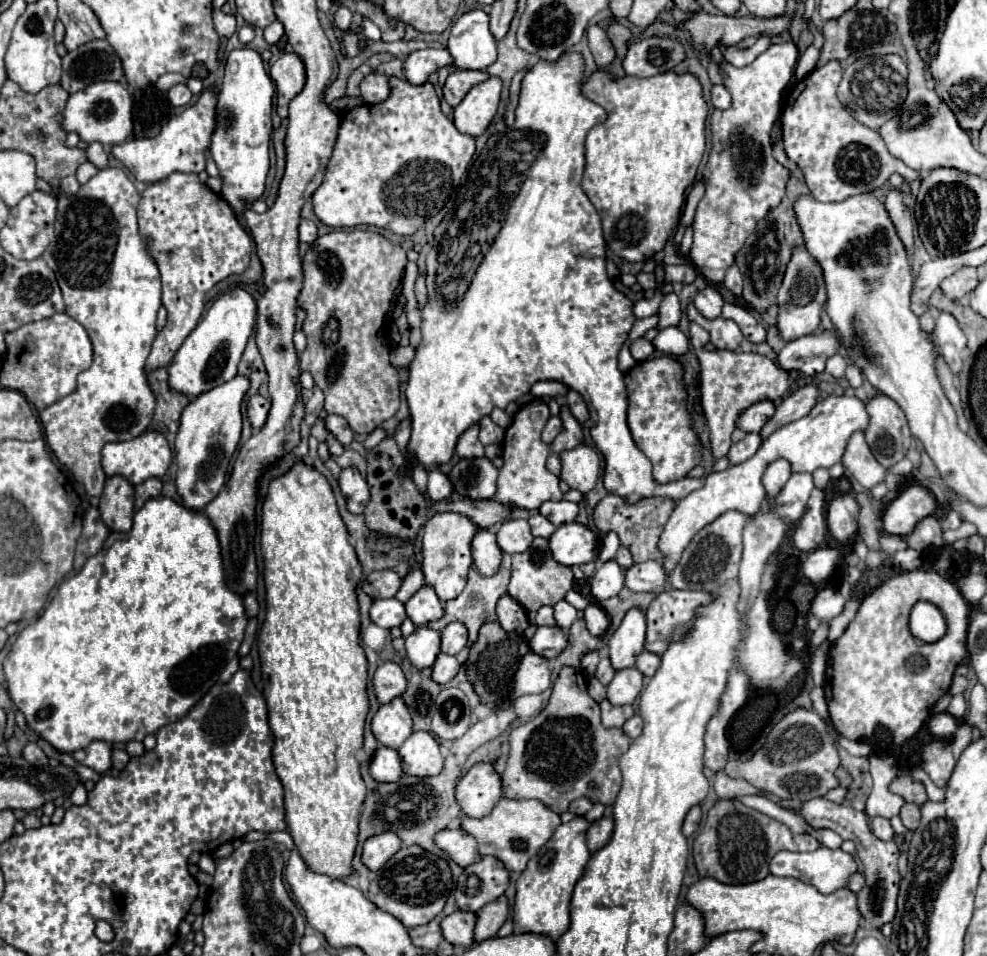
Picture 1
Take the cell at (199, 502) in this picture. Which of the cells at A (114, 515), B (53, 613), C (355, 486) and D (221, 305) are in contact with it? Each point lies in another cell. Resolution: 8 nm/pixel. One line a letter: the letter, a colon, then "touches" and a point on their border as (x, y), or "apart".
A: apart
B: touches (190, 509)
C: apart
D: touches (214, 387)

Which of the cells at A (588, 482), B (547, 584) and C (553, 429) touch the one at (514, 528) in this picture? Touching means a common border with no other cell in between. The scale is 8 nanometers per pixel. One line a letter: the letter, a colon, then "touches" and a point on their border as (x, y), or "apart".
A: apart
B: touches (525, 549)
C: apart

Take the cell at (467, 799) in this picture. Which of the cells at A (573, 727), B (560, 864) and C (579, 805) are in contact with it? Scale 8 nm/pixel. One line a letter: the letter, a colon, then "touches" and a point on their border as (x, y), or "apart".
A: touches (500, 785)
B: apart
C: apart

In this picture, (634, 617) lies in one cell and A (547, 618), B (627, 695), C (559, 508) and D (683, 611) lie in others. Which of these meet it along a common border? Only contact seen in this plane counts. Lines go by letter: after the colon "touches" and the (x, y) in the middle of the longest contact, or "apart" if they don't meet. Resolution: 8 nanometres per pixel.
A: apart
B: touches (625, 667)
C: apart
D: touches (645, 629)

